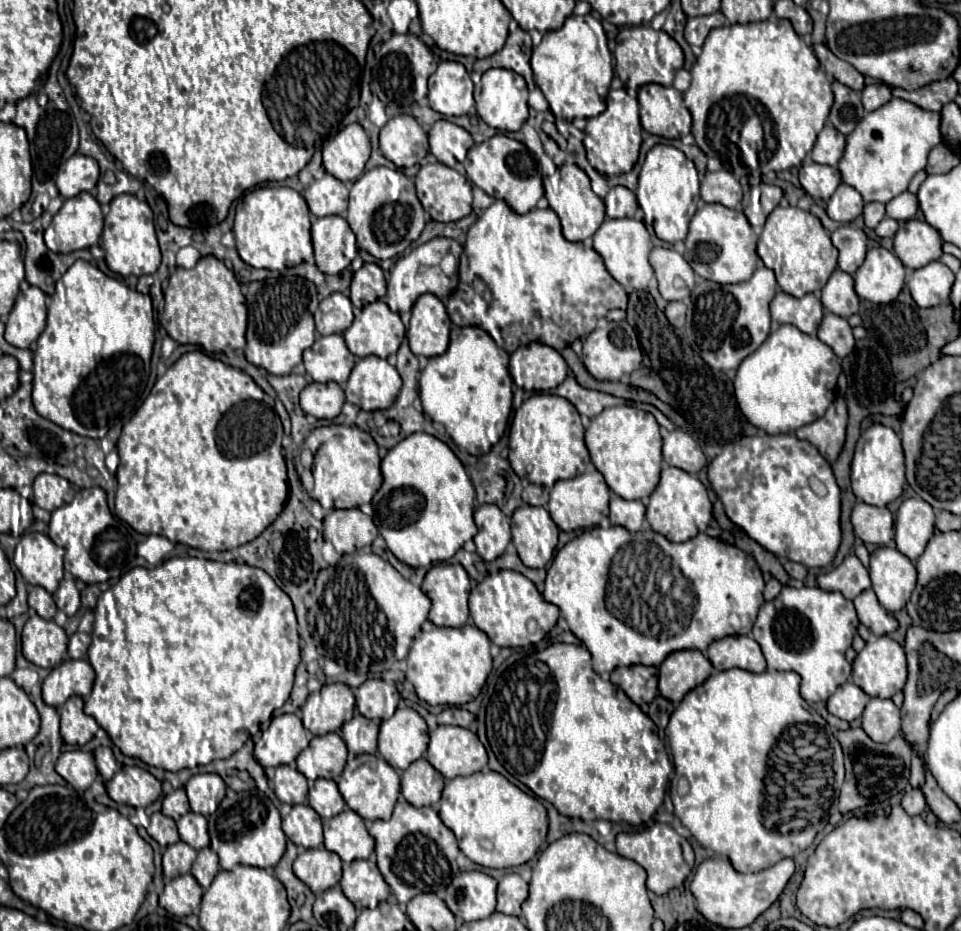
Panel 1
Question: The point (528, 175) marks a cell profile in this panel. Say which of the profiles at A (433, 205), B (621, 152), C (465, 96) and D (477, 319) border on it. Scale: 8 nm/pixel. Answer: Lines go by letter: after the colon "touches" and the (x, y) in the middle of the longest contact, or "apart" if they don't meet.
A: touches (468, 178)
B: apart
C: apart
D: touches (515, 210)

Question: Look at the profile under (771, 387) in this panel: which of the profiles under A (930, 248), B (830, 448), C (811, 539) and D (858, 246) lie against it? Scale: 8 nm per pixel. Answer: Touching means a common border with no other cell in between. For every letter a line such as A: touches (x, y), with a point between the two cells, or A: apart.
A: apart
B: touches (818, 417)
C: touches (782, 433)
D: apart

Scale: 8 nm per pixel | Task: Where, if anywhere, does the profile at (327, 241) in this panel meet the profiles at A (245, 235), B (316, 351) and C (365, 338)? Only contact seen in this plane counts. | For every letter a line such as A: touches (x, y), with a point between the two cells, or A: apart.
A: touches (311, 241)
B: apart
C: apart

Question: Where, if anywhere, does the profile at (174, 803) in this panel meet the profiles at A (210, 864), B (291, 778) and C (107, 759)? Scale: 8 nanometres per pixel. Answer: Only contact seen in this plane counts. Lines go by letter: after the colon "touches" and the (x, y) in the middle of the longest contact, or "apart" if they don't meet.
A: apart
B: apart
C: apart

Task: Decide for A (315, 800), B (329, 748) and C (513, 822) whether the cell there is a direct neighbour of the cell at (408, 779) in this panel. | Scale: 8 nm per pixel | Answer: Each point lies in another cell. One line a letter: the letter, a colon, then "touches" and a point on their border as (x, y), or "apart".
A: apart
B: apart
C: touches (441, 793)

